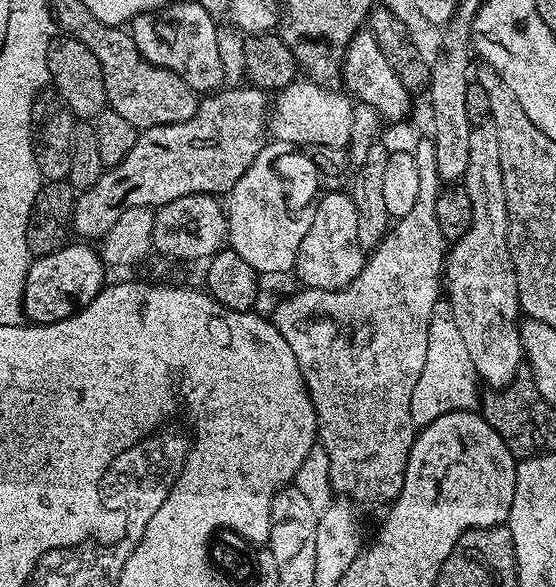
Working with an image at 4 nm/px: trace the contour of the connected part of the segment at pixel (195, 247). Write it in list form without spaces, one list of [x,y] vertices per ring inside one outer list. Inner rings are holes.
[[[212,193],[183,195],[160,206],[153,218],[153,249],[177,261],[201,261],[221,252],[229,235],[226,210]]]

